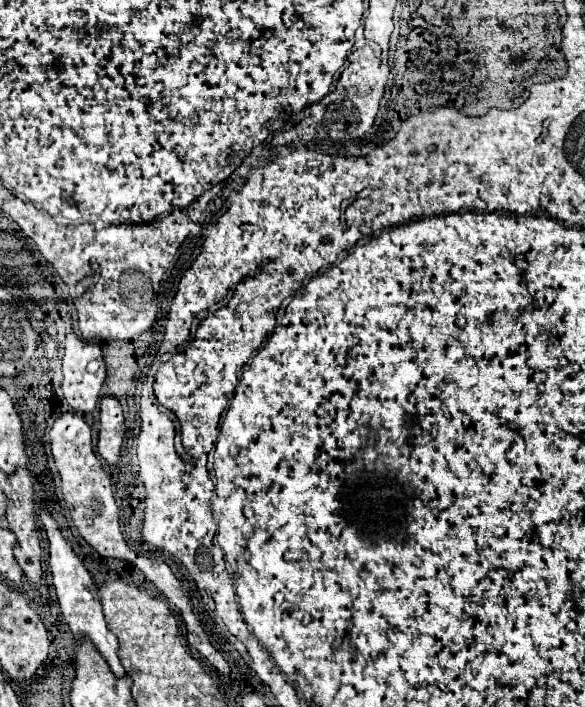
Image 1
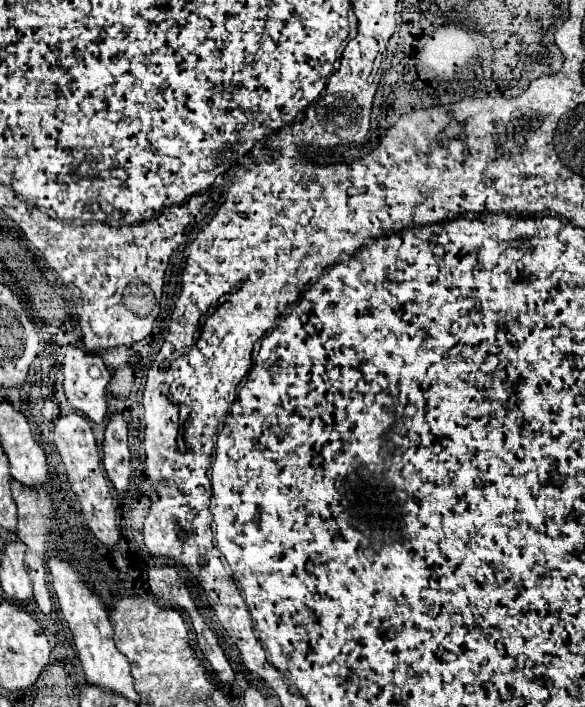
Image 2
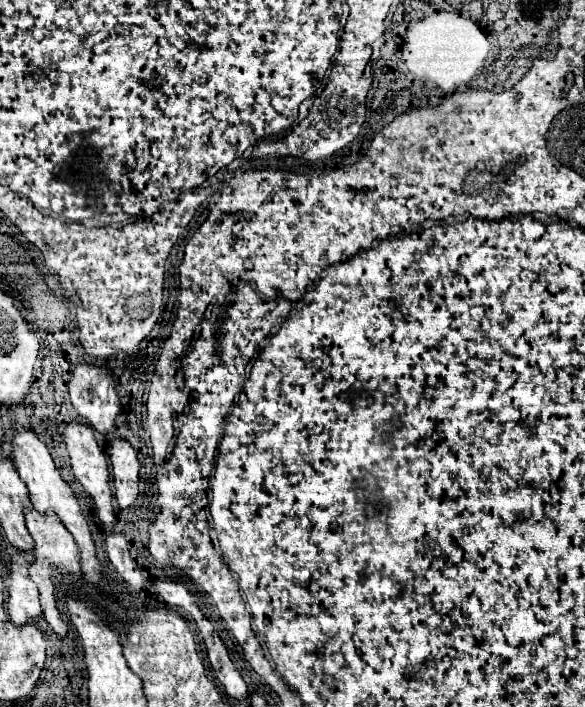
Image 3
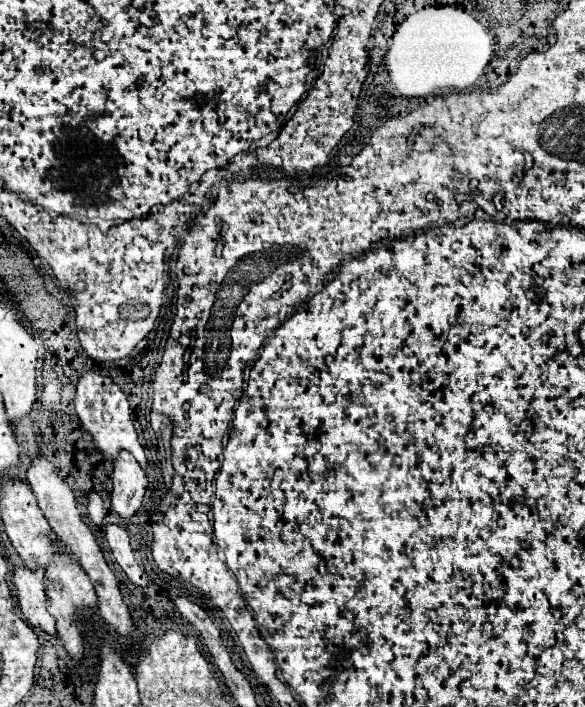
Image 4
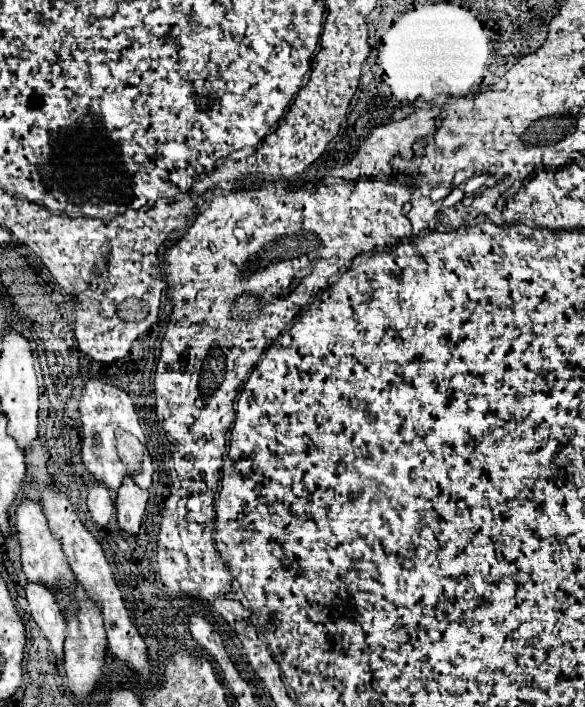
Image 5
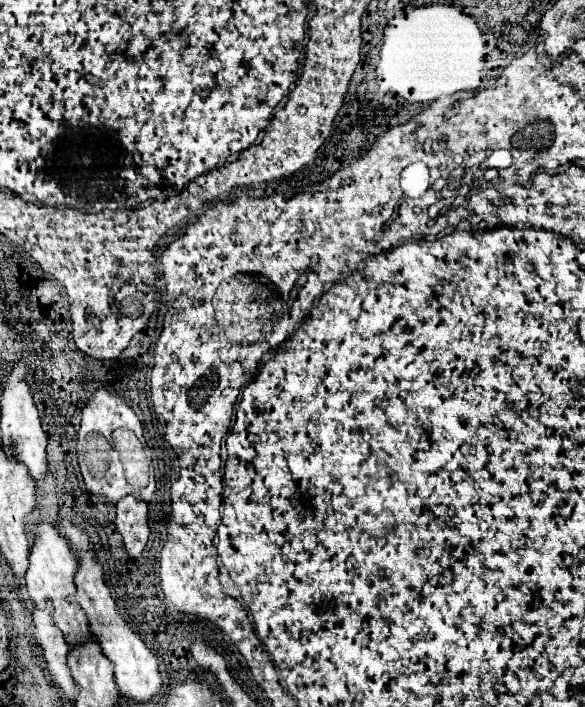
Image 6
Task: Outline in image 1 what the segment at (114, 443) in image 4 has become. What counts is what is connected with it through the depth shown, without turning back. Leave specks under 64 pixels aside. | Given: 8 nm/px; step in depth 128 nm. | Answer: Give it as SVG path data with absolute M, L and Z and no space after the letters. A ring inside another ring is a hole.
M68 334L66 342L64 342L64 356L62 356L62 372L64 372L64 380L62 380L62 390L64 390L64 398L66 402L74 408L80 410L84 414L92 412L98 404L100 398L100 388L104 384L106 378L106 366L104 366L104 358L102 358L102 350L96 342L84 342L80 340L76 334Z

